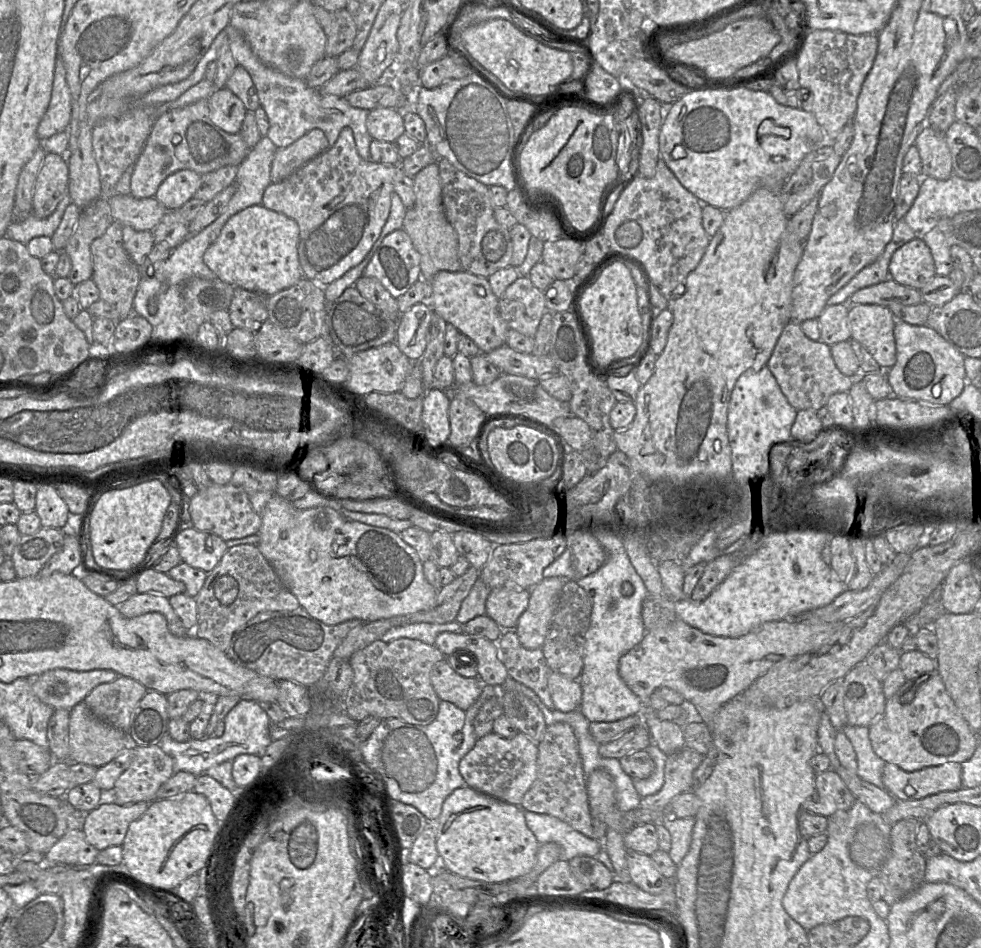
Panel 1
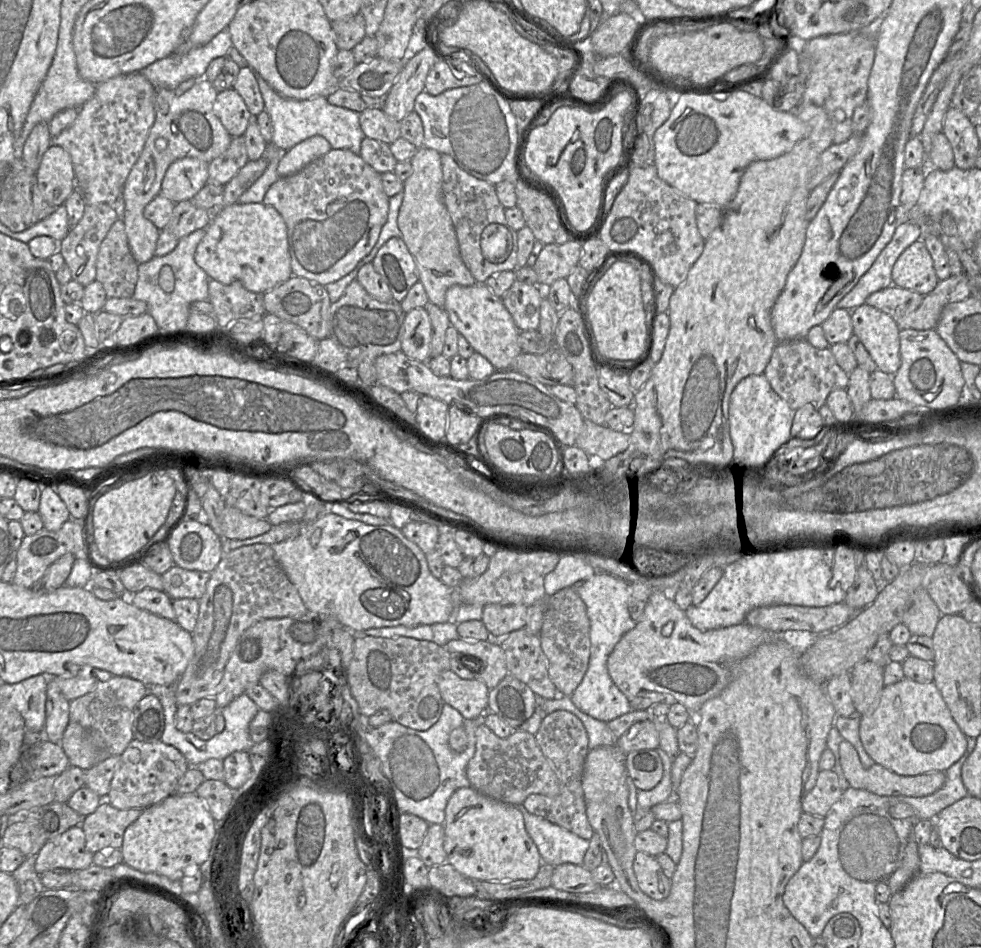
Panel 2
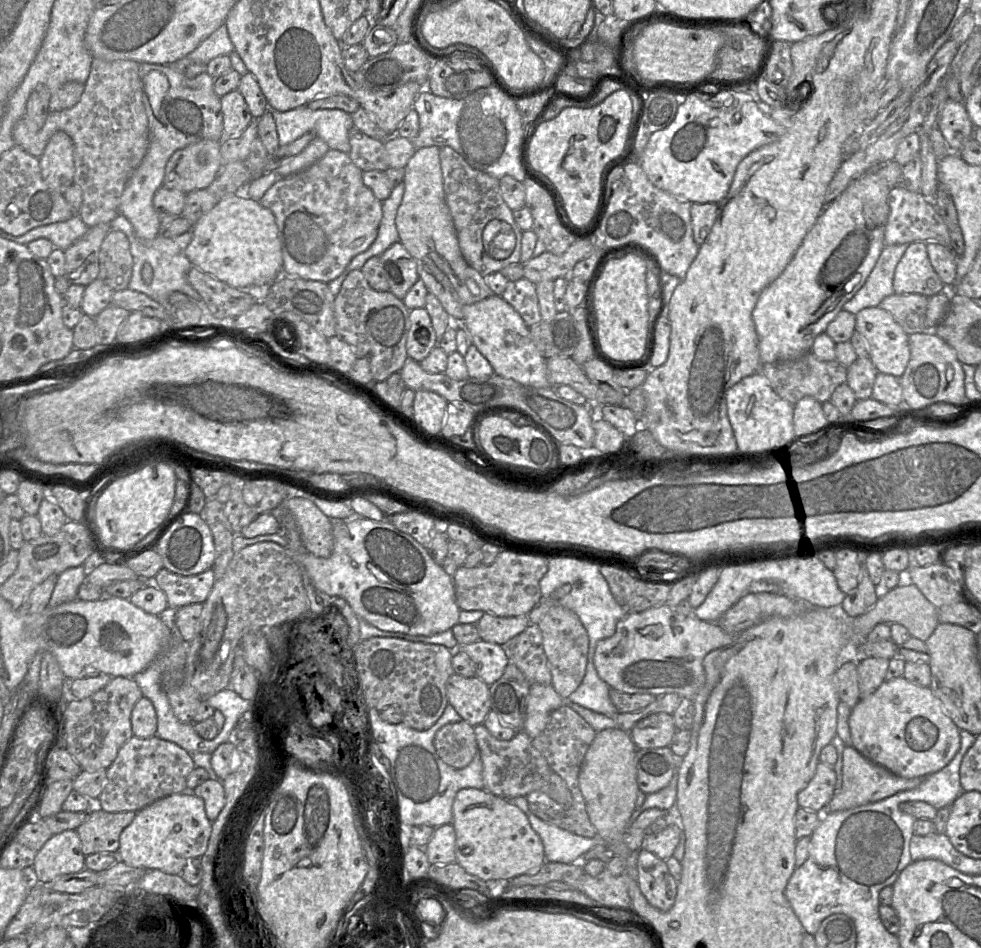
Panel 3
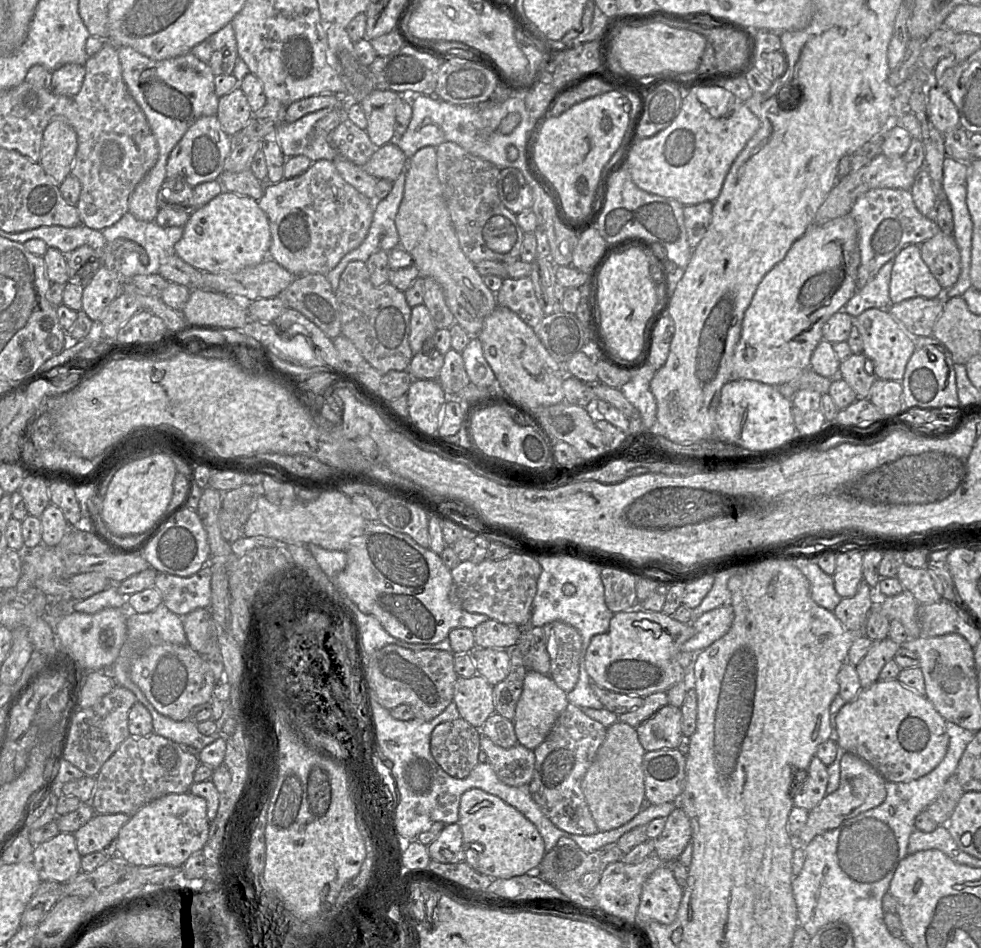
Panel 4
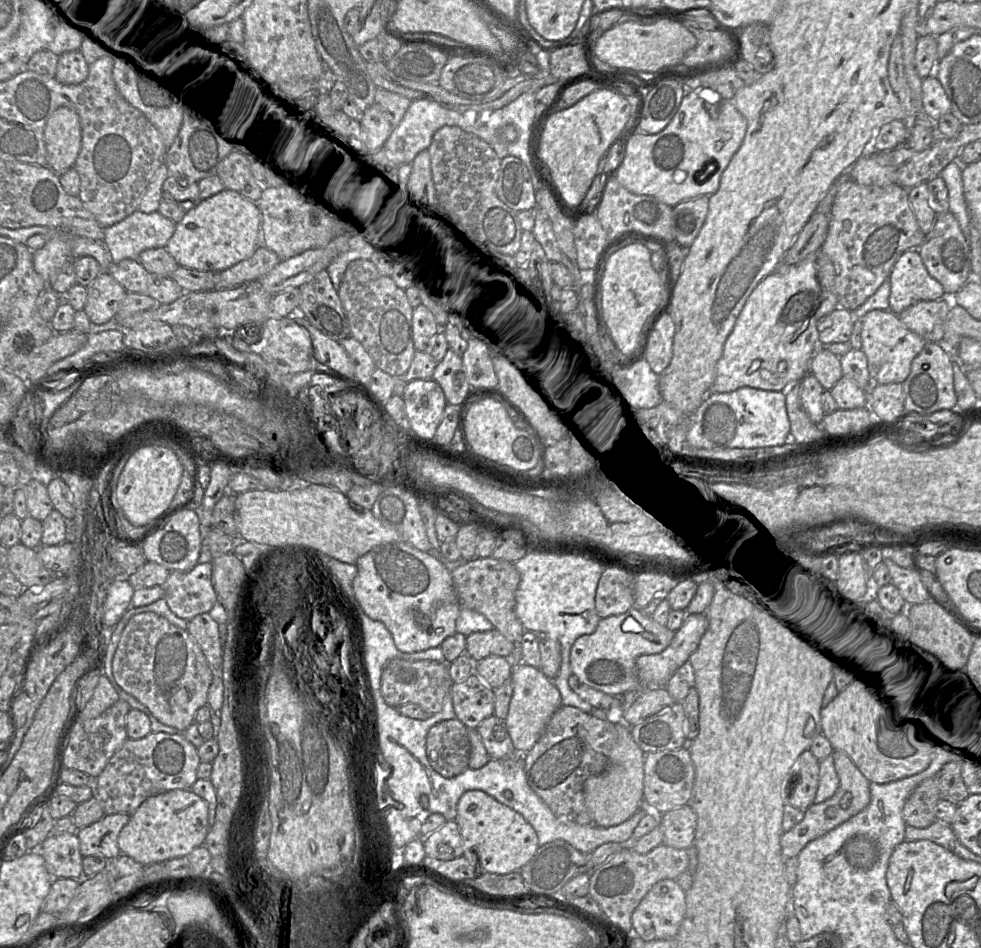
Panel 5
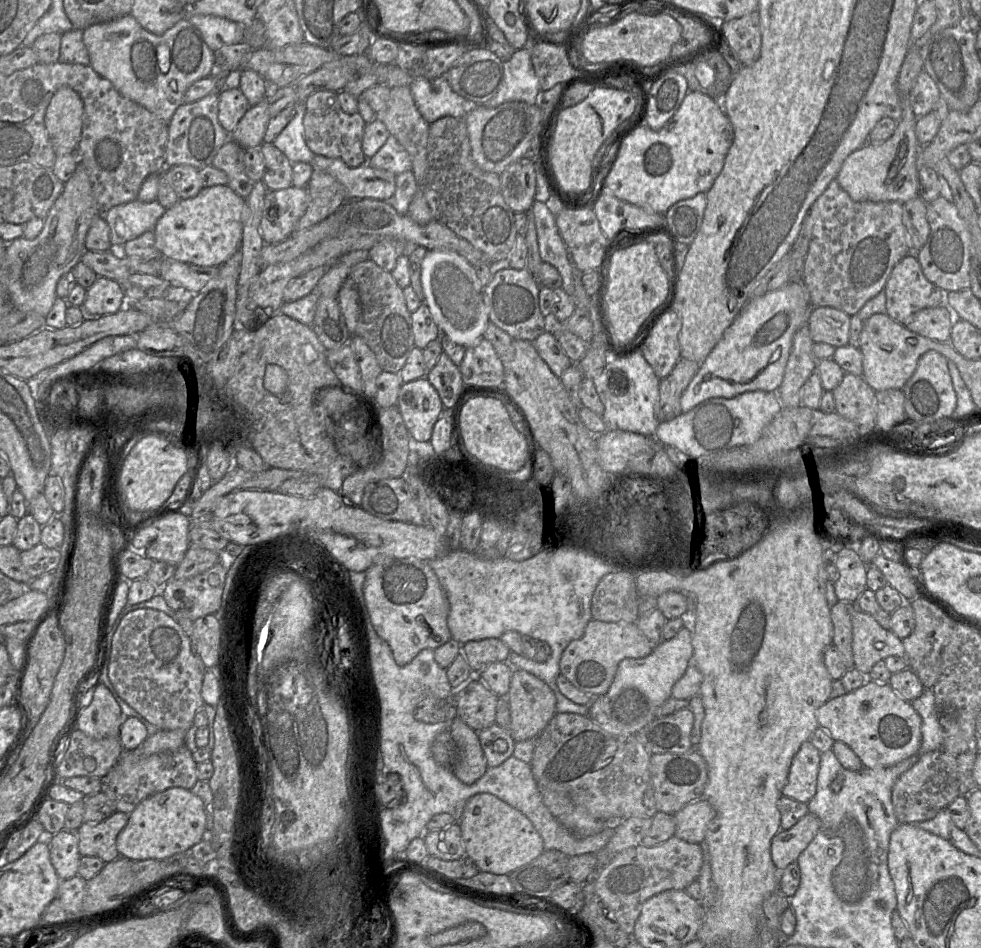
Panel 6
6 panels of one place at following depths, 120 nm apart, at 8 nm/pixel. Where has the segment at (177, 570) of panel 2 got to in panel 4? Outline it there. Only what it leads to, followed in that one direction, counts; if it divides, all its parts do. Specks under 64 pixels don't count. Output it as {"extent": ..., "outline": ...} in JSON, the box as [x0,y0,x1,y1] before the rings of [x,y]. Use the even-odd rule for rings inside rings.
{"extent":[154,564,212,617],"outline":[[[209,564],[189,577],[158,573],[154,587],[160,592],[162,603],[174,614],[183,617],[211,603],[212,571]]]}

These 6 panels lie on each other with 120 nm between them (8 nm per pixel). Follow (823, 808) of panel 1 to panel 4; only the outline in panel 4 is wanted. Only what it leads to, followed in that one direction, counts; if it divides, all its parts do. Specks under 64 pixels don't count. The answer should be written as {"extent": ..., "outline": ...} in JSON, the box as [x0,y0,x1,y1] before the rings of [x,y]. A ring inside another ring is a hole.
{"extent":[792,755,827,811],"outline":[[[816,755],[812,758],[808,767],[808,776],[805,776],[805,782],[802,783],[804,778],[798,779],[794,788],[794,794],[792,787],[794,806],[811,811],[827,795],[827,767]]]}

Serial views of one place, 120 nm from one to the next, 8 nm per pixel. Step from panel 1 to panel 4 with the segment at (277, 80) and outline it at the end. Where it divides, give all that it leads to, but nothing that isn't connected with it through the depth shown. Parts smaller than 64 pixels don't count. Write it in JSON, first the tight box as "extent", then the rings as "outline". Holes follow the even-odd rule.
{"extent":[277,108,338,162],"outline":[[[323,108],[306,114],[295,122],[281,121],[277,125],[277,142],[286,158],[304,155],[312,162],[321,159],[334,161],[337,158],[338,151],[330,144],[328,136],[313,136],[315,123],[332,109]]]}

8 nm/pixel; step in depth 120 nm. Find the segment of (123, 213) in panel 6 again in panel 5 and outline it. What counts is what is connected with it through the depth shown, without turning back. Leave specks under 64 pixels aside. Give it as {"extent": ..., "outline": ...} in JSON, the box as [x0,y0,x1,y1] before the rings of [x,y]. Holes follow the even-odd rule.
{"extent":[103,210,176,262],"outline":[[[136,210],[122,221],[104,228],[103,241],[113,262],[119,262],[123,259],[138,259],[144,250],[165,247],[175,229],[176,223],[158,211],[143,213]]]}

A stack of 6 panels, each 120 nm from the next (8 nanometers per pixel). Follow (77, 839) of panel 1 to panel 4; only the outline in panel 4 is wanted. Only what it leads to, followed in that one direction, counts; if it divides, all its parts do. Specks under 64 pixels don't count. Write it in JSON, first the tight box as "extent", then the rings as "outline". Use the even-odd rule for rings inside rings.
{"extent":[31,832,81,883],"outline":[[[60,832],[50,840],[35,845],[31,860],[41,881],[66,883],[81,871],[81,858],[76,847],[74,833]]]}

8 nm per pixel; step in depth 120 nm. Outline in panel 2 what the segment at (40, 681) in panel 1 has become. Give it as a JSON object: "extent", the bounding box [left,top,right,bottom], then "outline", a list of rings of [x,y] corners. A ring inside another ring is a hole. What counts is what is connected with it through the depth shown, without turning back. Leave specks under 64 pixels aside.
{"extent":[49,666,112,701],"outline":[[[84,666],[75,677],[49,677],[54,680],[59,687],[61,693],[68,701],[72,701],[78,697],[84,696],[93,691],[99,682],[105,682],[111,679],[112,673]]]}

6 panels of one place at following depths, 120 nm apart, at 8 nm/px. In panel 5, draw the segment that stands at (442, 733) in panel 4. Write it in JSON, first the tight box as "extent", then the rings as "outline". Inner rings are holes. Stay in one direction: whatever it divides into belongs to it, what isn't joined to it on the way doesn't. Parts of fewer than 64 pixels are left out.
{"extent":[426,718,469,778],"outline":[[[457,718],[432,726],[426,737],[426,753],[432,768],[445,778],[469,768],[468,728]]]}

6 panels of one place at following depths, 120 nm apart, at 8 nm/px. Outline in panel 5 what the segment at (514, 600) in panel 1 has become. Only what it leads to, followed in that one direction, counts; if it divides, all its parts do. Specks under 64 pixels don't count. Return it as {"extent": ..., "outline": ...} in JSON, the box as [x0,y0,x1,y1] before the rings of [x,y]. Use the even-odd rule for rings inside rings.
{"extent":[466,629,514,662],"outline":[[[497,629],[473,632],[466,637],[466,654],[478,662],[490,655],[509,657],[514,650],[514,643],[504,637]]]}

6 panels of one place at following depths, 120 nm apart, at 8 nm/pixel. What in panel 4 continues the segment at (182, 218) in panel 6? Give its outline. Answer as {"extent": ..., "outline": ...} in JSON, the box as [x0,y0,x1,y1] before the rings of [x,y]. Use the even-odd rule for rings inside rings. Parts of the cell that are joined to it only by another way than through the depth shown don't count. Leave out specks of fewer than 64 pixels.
{"extent":[175,190,271,273],"outline":[[[223,190],[201,208],[195,209],[183,227],[182,238],[175,244],[175,255],[202,272],[235,273],[246,267],[255,266],[269,257],[271,232],[269,220],[258,202],[248,196]]]}

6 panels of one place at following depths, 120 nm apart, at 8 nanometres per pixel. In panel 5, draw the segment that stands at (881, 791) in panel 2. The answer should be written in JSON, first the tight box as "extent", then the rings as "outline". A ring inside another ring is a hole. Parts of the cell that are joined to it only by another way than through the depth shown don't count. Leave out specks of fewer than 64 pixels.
{"extent":[780,750,870,860],"outline":[[[834,750],[831,755],[833,755],[834,758],[835,769],[840,780],[840,785],[831,798],[824,802],[810,805],[806,809],[804,818],[791,830],[783,832],[780,845],[782,855],[786,860],[798,856],[809,842],[823,836],[856,815],[866,808],[870,802],[870,781],[863,775],[849,755],[842,750]]]}

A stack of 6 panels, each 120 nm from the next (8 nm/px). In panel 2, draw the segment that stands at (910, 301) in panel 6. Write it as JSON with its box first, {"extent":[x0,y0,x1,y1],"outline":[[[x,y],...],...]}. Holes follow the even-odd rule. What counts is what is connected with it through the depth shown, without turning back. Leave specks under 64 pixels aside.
{"extent":[892,241,939,296],"outline":[[[923,241],[909,245],[896,260],[892,269],[892,284],[925,296],[934,291],[939,280],[932,257]]]}

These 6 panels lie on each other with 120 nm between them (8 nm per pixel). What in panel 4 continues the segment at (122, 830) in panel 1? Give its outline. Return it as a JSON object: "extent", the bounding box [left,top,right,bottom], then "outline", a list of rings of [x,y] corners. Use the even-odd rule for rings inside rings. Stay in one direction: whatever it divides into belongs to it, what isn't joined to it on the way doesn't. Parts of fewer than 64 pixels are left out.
{"extent":[74,813,131,857],"outline":[[[124,813],[94,814],[94,816],[74,836],[81,856],[101,852],[108,857],[117,855],[118,834],[131,815]]]}

